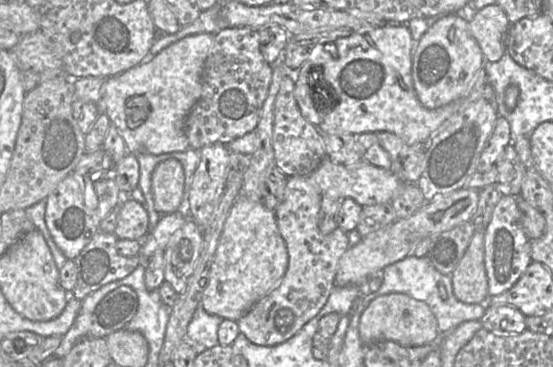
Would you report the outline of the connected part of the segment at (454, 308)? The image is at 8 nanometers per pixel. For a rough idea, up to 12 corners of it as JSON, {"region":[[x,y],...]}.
{"region":[[413,254],[385,267],[363,301],[391,293],[426,303],[440,334],[483,317],[458,300],[450,275]]}

